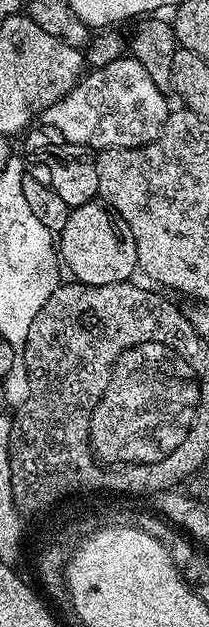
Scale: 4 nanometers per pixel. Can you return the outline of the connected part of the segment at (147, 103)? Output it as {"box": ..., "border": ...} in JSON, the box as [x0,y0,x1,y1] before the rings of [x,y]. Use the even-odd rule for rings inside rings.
{"box":[41,57,168,153],"border":[[[130,57],[114,59],[109,65],[88,70],[68,95],[41,113],[44,127],[57,129],[65,141],[98,153],[114,147],[143,147],[161,133],[167,120],[168,96],[153,85],[145,65]]]}

